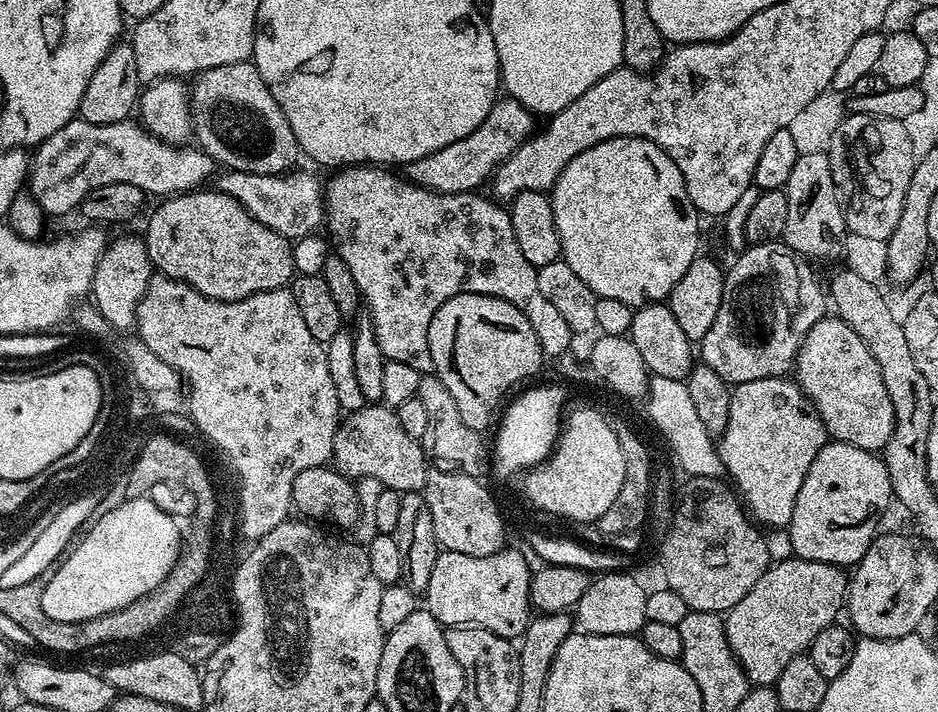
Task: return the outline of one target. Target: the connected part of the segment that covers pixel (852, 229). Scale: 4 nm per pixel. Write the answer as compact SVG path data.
M850 114L845 117L836 132L834 132L826 151L828 153L828 161L830 162L831 174L834 177L835 190L836 193L840 195L840 201L844 208L845 229L849 233L869 239L887 241L890 234L894 232L894 228L897 226L899 218L901 218L902 202L905 201L906 189L913 173L913 166L916 164L918 159L917 151L916 149L914 150L912 136L906 127L908 126L900 120L886 119L884 117L874 117L864 114Z

